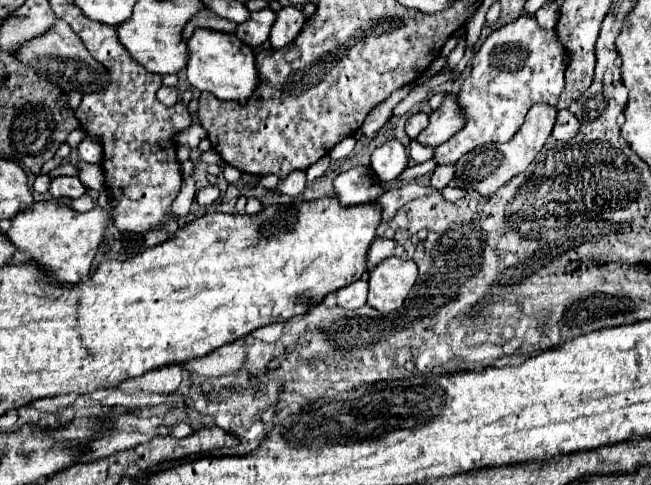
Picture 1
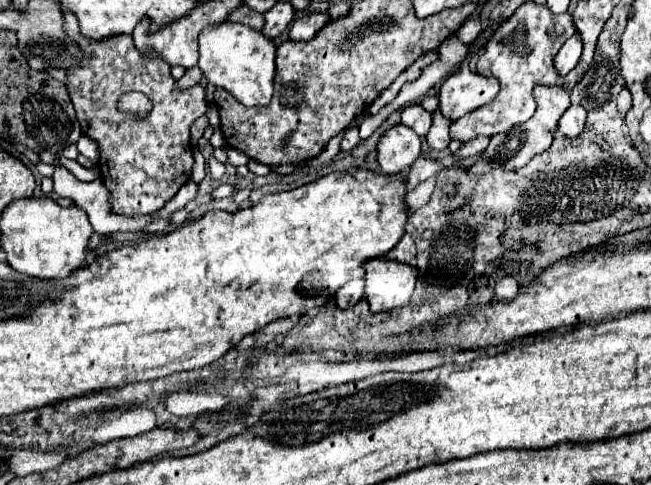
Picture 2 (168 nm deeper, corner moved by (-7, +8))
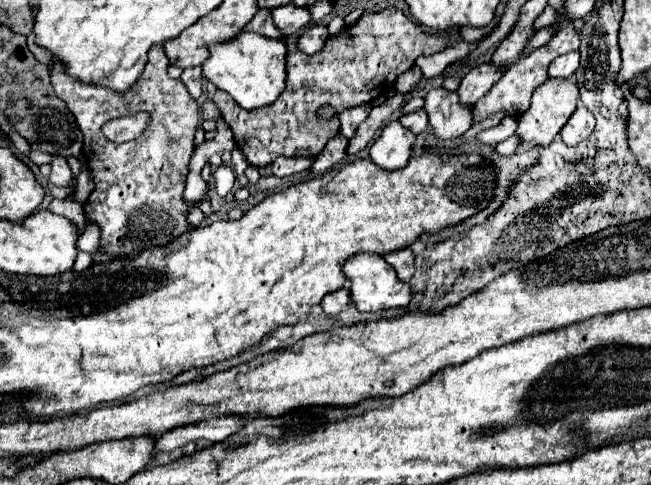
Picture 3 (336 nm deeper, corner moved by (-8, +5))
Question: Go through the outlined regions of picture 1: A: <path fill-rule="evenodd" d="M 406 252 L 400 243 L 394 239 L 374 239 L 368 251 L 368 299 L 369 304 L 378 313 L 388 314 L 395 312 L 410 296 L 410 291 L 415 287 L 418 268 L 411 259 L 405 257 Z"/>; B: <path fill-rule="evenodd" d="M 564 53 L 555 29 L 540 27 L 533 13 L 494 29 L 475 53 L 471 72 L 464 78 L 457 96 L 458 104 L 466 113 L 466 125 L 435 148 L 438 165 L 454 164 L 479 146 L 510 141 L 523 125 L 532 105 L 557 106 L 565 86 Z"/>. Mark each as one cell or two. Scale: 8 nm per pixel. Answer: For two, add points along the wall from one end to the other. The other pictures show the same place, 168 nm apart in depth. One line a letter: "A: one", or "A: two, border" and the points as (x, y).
A: two, border (404, 256), (389, 256), (369, 267)
B: one

